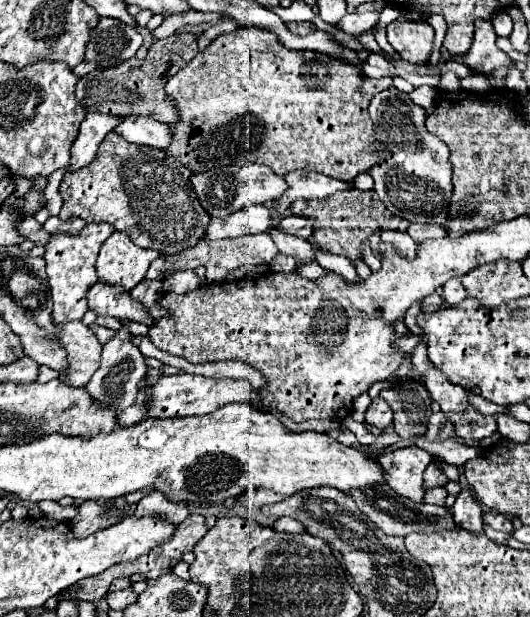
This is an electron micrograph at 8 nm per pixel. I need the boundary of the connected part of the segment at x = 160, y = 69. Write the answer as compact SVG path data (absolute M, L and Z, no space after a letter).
M176 34L166 40L154 42L144 60L130 58L112 68L100 68L80 78L76 86L76 98L88 112L102 112L114 116L150 116L164 124L174 124L178 120L178 110L174 110L174 98L164 92L170 76L174 76L182 66L186 66L198 54L198 36Z

